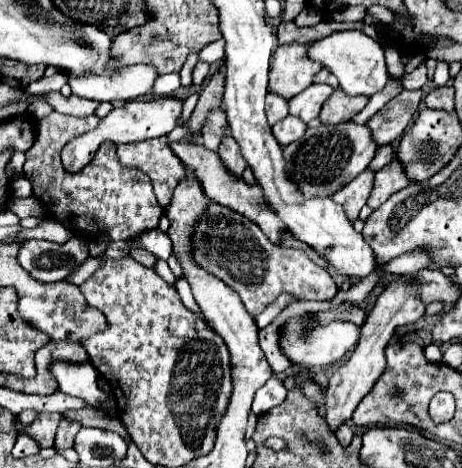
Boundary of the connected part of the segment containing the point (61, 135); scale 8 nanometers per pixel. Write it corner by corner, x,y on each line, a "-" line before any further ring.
56,111
40,119
36,141
30,151
26,151
24,177
30,179
34,197
46,203
50,215
68,229
96,237
110,235
114,241
130,239
142,231
158,227
158,219
164,213
164,209
156,201
150,177
134,167
124,167
122,163
118,163
116,145
110,141
102,143
90,165
86,165
78,173
68,173
60,161
62,147
68,141
84,135
84,131
96,129
98,123
100,117
96,115
78,119

